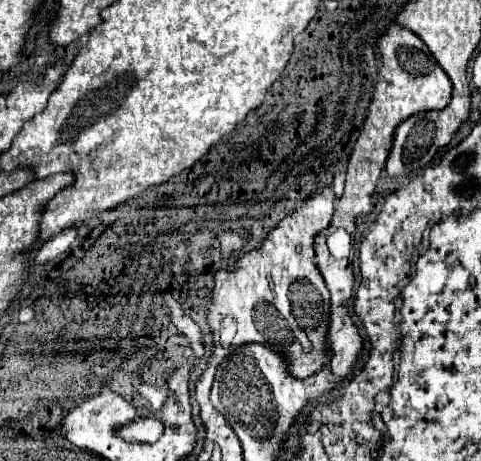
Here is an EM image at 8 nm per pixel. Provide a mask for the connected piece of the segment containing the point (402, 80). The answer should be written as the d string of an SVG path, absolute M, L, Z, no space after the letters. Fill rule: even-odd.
M394 22L392 26L386 28L384 34L378 36L378 50L380 50L382 68L374 84L374 94L368 106L368 114L362 122L362 132L348 160L344 194L342 198L336 200L334 218L328 230L342 226L350 234L356 232L356 218L360 214L372 212L370 196L380 178L380 172L386 166L386 158L392 148L392 136L396 126L416 112L444 108L452 96L452 88L450 88L452 84L446 72L440 70L440 66L434 62L432 54L428 52L426 44L414 32L408 32L404 26Z

